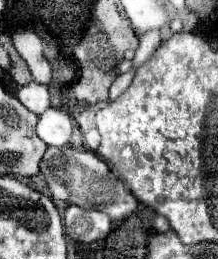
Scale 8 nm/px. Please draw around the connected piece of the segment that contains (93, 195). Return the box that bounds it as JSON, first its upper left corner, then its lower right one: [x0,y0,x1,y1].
[42,147,138,221]

